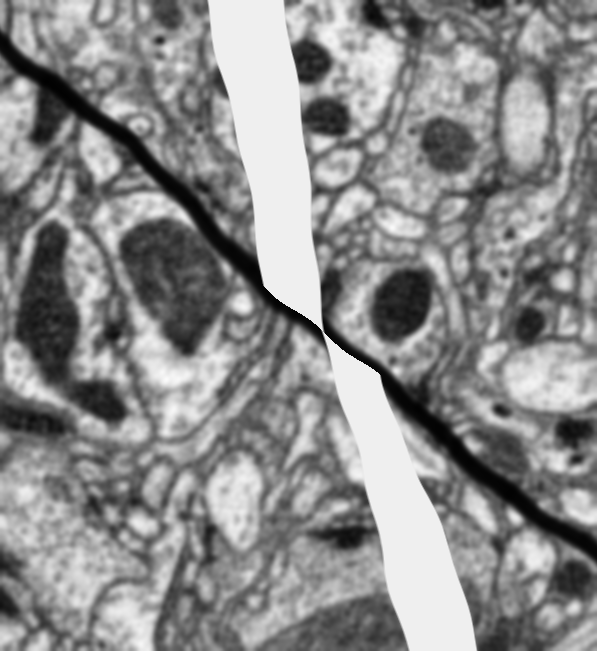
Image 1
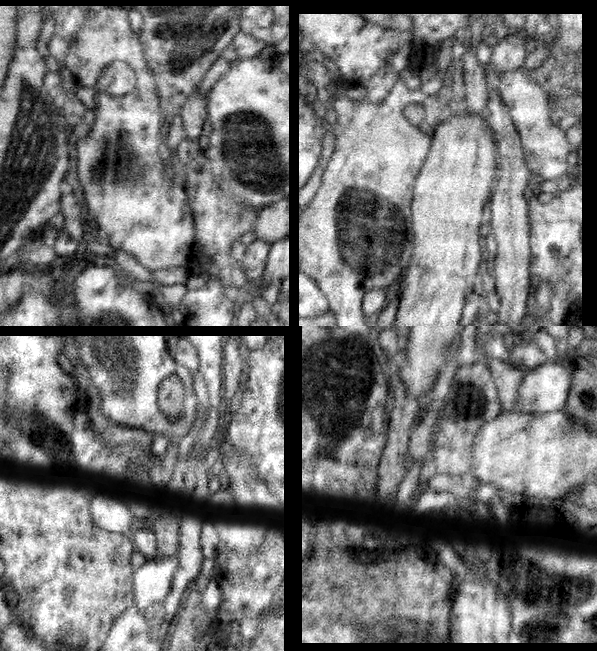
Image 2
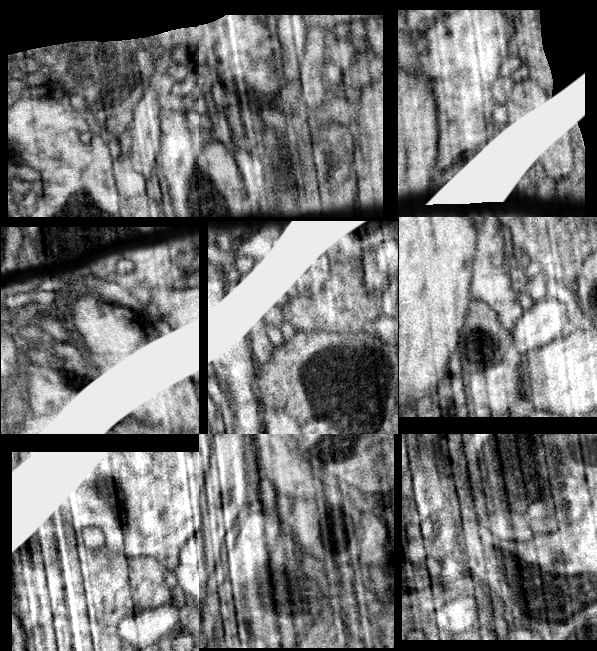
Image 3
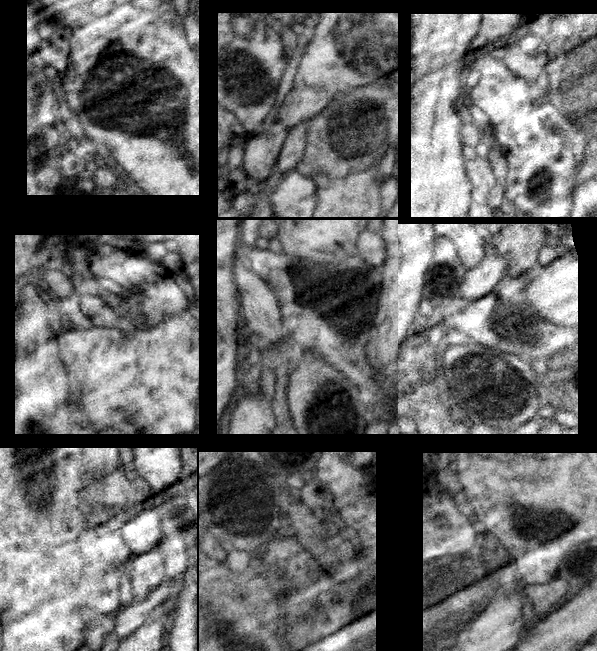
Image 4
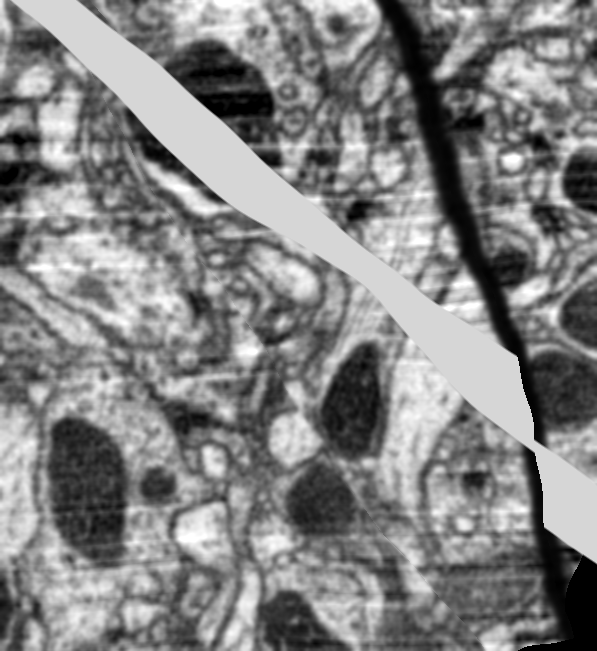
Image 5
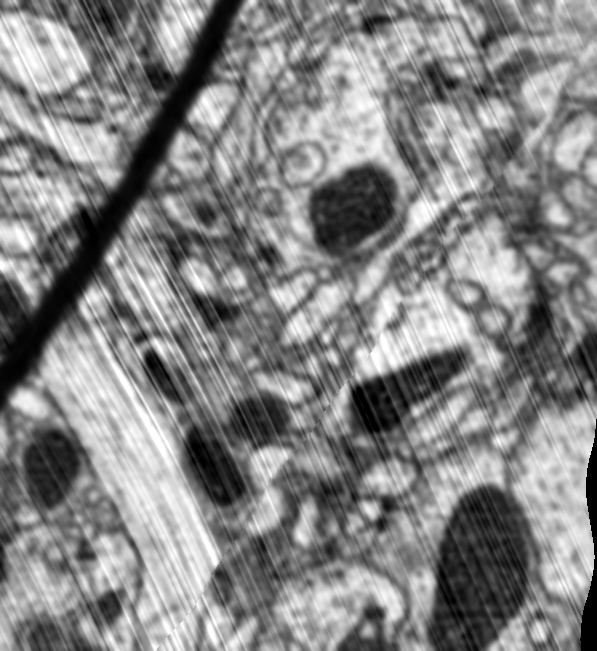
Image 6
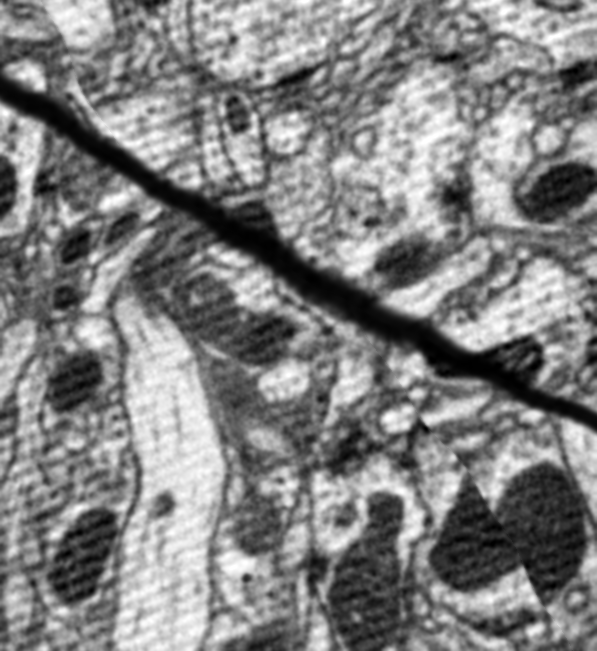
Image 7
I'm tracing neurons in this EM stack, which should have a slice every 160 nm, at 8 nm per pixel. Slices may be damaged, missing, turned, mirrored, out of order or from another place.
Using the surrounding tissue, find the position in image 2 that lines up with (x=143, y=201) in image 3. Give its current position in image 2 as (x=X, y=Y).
(x=187, y=138)

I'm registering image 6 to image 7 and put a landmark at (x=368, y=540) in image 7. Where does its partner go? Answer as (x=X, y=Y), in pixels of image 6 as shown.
(x=356, y=627)

